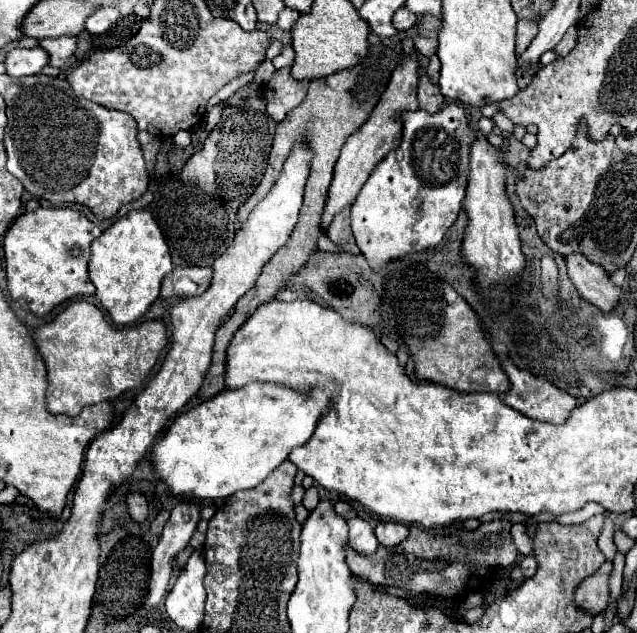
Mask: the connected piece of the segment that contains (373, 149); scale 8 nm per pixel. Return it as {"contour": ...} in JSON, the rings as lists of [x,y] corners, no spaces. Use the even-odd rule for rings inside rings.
{"contour":[[[400,55],[400,65],[392,71],[390,81],[386,91],[382,93],[376,109],[372,111],[370,119],[346,141],[344,151],[340,153],[340,159],[336,163],[336,171],[334,171],[334,181],[330,185],[328,191],[328,199],[326,199],[326,211],[322,217],[322,225],[324,229],[330,225],[330,221],[334,219],[334,215],[352,205],[358,191],[362,189],[362,185],[366,183],[366,179],[370,177],[370,173],[374,171],[374,167],[382,161],[382,157],[396,149],[402,141],[402,119],[400,113],[404,111],[416,111],[418,109],[418,99],[416,99],[416,87],[418,87],[418,57],[416,55]]]}

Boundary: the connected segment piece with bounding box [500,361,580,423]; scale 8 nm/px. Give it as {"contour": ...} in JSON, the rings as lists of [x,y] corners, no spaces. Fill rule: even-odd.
{"contour":[[[504,361],[504,363],[502,363],[502,369],[506,371],[506,375],[508,375],[512,387],[510,387],[508,393],[500,395],[500,399],[502,399],[506,405],[510,405],[512,409],[516,409],[516,411],[520,411],[520,413],[524,413],[524,415],[528,415],[528,417],[532,417],[532,419],[548,421],[548,423],[564,423],[564,421],[568,421],[572,409],[580,403],[578,397],[574,397],[574,395],[570,395],[570,393],[566,393],[566,391],[554,387],[552,383],[548,383],[548,381],[542,379],[542,377],[534,377],[534,375],[528,373],[528,371],[516,369],[516,365],[512,365],[510,361]]]}

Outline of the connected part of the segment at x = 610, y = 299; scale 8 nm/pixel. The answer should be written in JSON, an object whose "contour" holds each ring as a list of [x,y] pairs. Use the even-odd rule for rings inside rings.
{"contour":[[[580,253],[568,255],[566,263],[568,263],[568,275],[570,275],[570,279],[574,281],[578,293],[586,301],[590,301],[592,305],[596,305],[604,313],[612,311],[618,305],[620,287],[616,287],[610,281],[610,275],[604,271],[602,265],[588,261]]]}

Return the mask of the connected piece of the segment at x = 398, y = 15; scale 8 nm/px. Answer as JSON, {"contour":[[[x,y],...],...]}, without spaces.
{"contour":[[[406,7],[398,9],[398,11],[394,13],[394,17],[392,17],[392,25],[394,25],[398,31],[406,31],[406,29],[410,29],[414,23],[416,23],[416,15],[414,15],[412,11],[408,11]]]}

